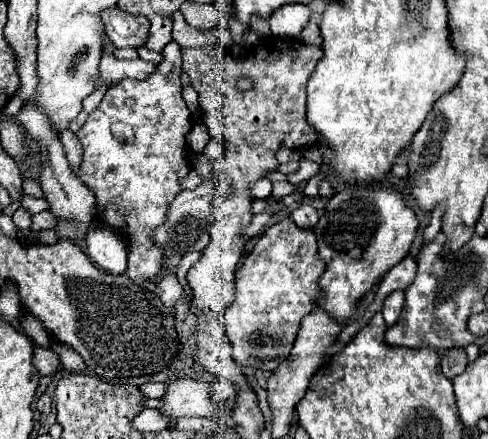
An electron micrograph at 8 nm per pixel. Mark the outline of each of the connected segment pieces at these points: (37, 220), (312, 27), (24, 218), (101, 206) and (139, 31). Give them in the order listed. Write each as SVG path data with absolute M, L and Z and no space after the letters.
M44 210L40 214L32 214L32 228L30 228L32 232L42 232L42 230L48 230L54 226L56 226L56 220L48 210Z
M312 18L308 22L308 26L300 32L300 40L304 44L314 44L314 46L322 46L322 36L320 36L320 26L318 26L318 20Z
M18 208L18 210L14 212L14 216L12 216L12 222L16 224L18 230L26 230L26 228L30 228L30 214L28 214L26 210Z
M170 42L164 50L164 60L158 64L152 76L144 80L124 78L120 84L110 88L100 106L86 118L86 124L78 130L78 138L82 142L82 162L76 176L94 192L96 196L96 220L118 230L128 246L128 270L126 276L136 284L156 284L160 274L164 272L166 254L154 242L154 230L168 216L168 208L172 200L182 192L182 178L190 174L188 162L188 140L186 134L192 128L190 110L182 98L180 72L182 72L182 56L180 46Z
M118 6L100 12L104 30L116 48L138 48L146 44L150 22L146 16L122 12Z

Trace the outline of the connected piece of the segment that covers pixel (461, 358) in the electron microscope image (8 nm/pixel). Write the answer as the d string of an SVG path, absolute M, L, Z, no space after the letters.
M452 348L452 350L446 350L444 356L442 356L440 366L442 366L444 376L450 378L450 380L452 380L454 376L462 374L464 368L468 366L468 360L466 360L466 352L464 352L464 348Z

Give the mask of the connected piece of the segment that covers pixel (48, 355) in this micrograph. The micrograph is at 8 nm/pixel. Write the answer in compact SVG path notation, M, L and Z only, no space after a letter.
M36 346L34 350L34 366L40 376L54 374L60 368L60 356L50 346Z

